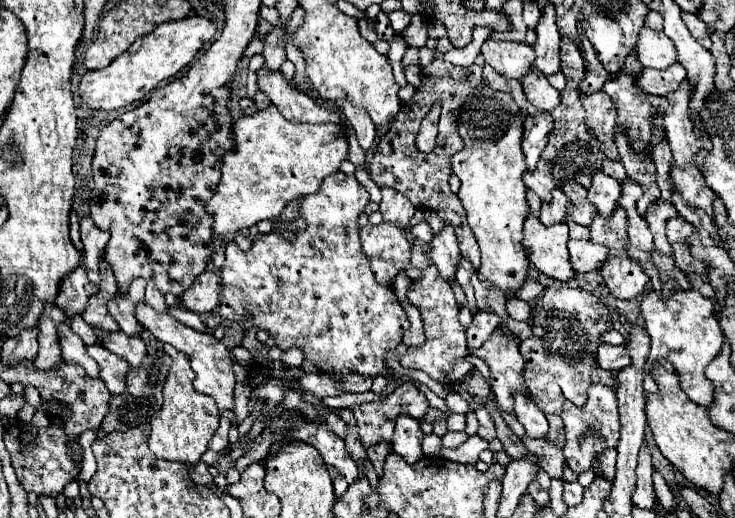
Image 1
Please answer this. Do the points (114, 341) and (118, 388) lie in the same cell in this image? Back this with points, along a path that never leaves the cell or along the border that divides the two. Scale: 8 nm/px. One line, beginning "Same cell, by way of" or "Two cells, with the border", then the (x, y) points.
Two cells, with the border (99, 342), (116, 356), (126, 359), (131, 368)

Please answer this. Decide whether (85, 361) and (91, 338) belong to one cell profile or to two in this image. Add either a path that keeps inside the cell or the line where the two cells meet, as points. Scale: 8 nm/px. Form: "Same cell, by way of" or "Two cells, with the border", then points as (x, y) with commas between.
Two cells, with the border (68, 321), (69, 325), (71, 326), (71, 330), (73, 330), (73, 332), (75, 332), (77, 336), (80, 336), (81, 340), (84, 342), (86, 346)

